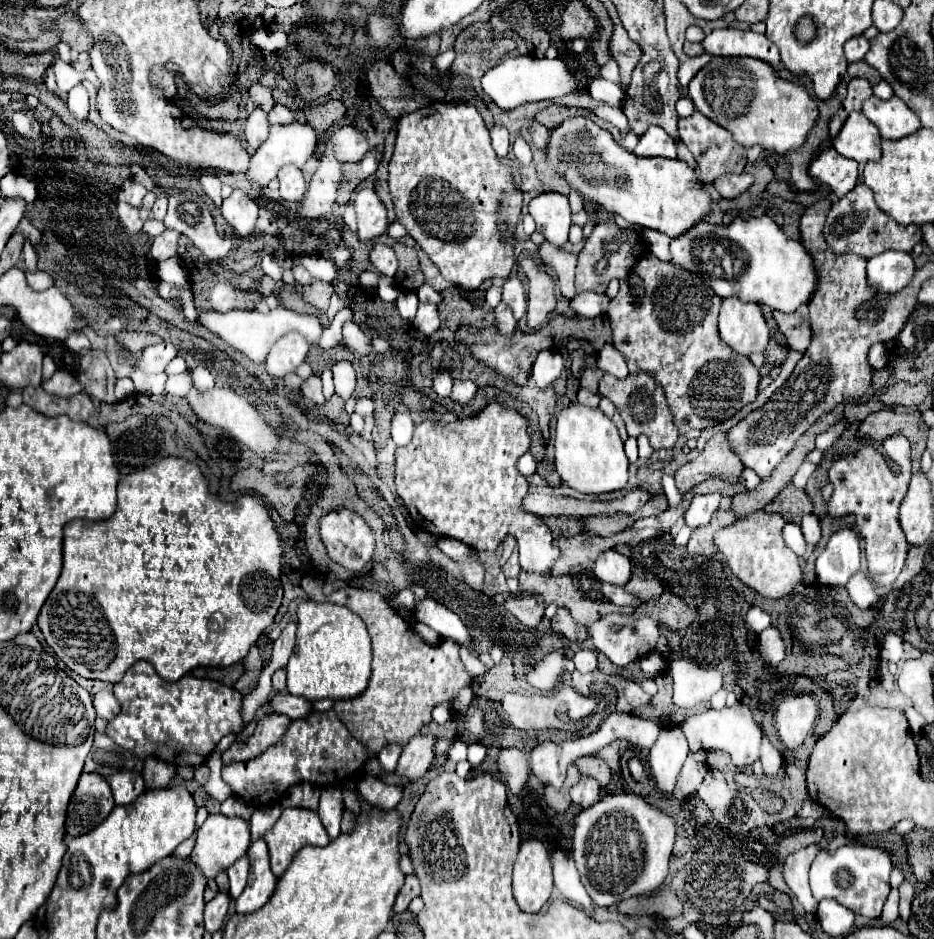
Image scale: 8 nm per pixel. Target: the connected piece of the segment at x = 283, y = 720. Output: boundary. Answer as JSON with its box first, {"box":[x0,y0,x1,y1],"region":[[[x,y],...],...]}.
{"box":[222,712,290,764],"region":[[[272,712],[272,714],[262,716],[250,738],[246,738],[244,742],[234,742],[226,752],[222,752],[224,764],[250,760],[250,758],[262,754],[268,746],[272,746],[274,742],[278,742],[284,736],[288,724],[290,724],[290,720],[282,714]]]}

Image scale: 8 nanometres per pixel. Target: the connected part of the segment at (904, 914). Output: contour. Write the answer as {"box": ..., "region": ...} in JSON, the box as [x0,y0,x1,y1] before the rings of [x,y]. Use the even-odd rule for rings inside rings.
{"box":[898,880,914,920],"region":[[[904,880],[898,890],[900,890],[900,918],[908,920],[910,918],[910,904],[914,898],[914,886],[908,880]]]}

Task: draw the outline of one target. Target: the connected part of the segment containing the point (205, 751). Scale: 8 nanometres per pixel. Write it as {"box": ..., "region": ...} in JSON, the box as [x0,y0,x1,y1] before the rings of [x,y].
{"box":[106,662,242,766],"region":[[[136,662],[114,686],[122,712],[108,722],[106,734],[122,748],[140,756],[158,756],[176,766],[200,766],[222,736],[242,726],[242,694],[216,680],[182,676],[176,682],[162,680],[148,662]]]}

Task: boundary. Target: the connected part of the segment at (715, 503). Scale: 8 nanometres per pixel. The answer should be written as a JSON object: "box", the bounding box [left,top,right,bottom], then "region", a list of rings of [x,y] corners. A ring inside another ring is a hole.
{"box":[686,492,720,528],"region":[[[714,492],[714,494],[704,494],[704,496],[694,496],[688,510],[686,510],[686,524],[692,526],[692,528],[698,528],[698,526],[706,526],[712,518],[712,514],[718,510],[720,506],[720,494]]]}

